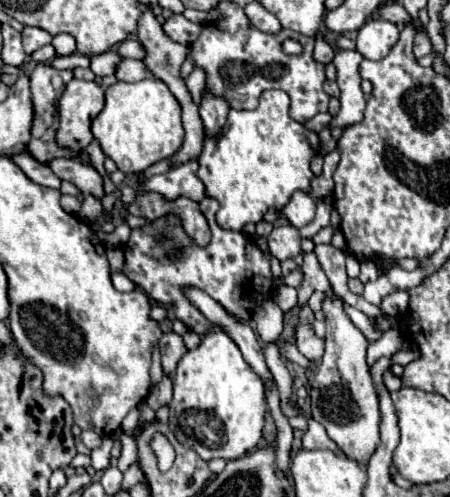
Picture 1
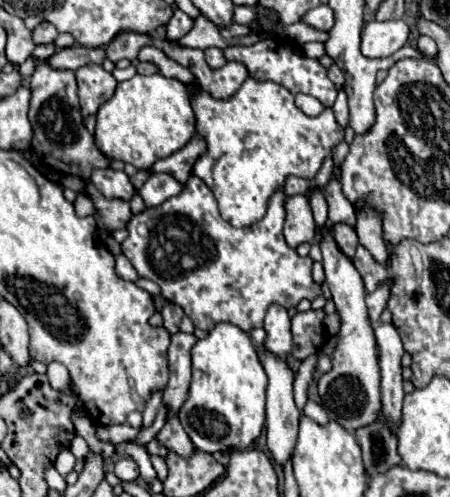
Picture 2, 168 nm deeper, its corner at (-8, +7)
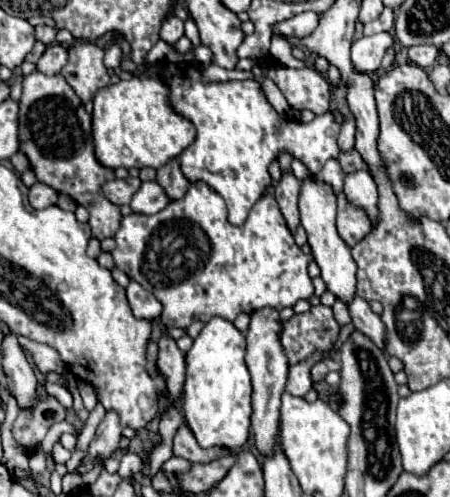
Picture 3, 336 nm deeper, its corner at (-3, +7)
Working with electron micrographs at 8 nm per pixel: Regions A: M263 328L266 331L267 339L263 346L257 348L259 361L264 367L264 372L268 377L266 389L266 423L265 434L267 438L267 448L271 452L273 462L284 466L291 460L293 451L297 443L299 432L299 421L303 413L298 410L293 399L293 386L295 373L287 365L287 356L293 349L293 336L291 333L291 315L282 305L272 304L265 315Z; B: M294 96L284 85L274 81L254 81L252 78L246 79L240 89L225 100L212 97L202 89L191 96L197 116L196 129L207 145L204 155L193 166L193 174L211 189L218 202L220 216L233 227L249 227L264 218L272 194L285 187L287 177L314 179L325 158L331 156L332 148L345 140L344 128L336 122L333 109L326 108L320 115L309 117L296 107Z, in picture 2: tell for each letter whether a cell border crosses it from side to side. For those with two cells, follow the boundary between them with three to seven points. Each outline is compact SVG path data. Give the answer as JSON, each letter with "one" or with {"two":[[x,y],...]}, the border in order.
{"A":{"two":[[262,346],[274,353],[285,360]]},"B":"one"}

